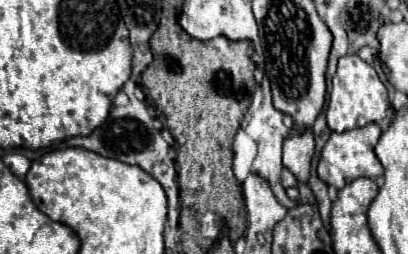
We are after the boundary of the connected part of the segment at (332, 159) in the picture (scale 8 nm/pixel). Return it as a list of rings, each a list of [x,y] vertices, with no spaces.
[[[370,123],[366,127],[360,129],[352,129],[352,131],[344,131],[344,133],[332,133],[330,139],[326,141],[322,153],[320,153],[320,161],[316,167],[318,177],[326,183],[332,185],[336,189],[342,189],[346,183],[358,179],[358,177],[368,177],[368,179],[376,179],[382,175],[382,165],[374,153],[374,147],[378,143],[382,135],[382,129],[376,123]]]

